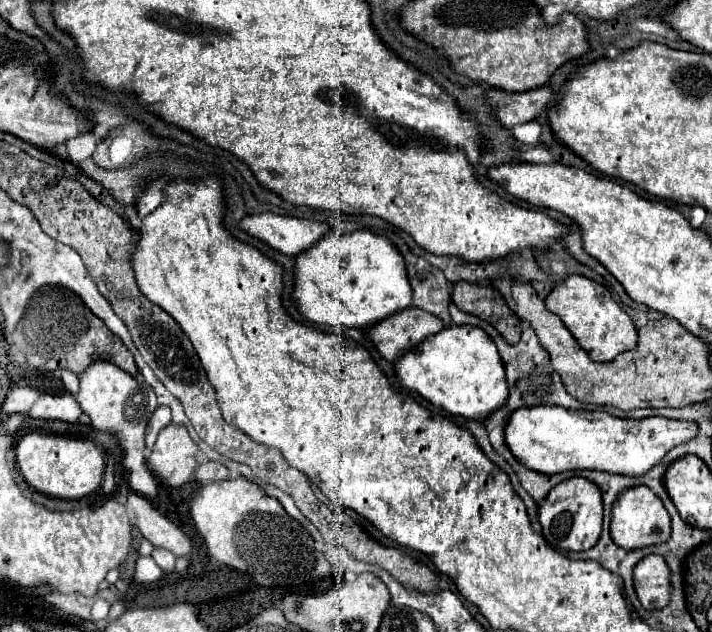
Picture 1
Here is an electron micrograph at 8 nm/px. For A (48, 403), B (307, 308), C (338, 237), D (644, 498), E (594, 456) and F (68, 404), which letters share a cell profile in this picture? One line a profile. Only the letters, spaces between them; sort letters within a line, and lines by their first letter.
A F
B C
D
E

